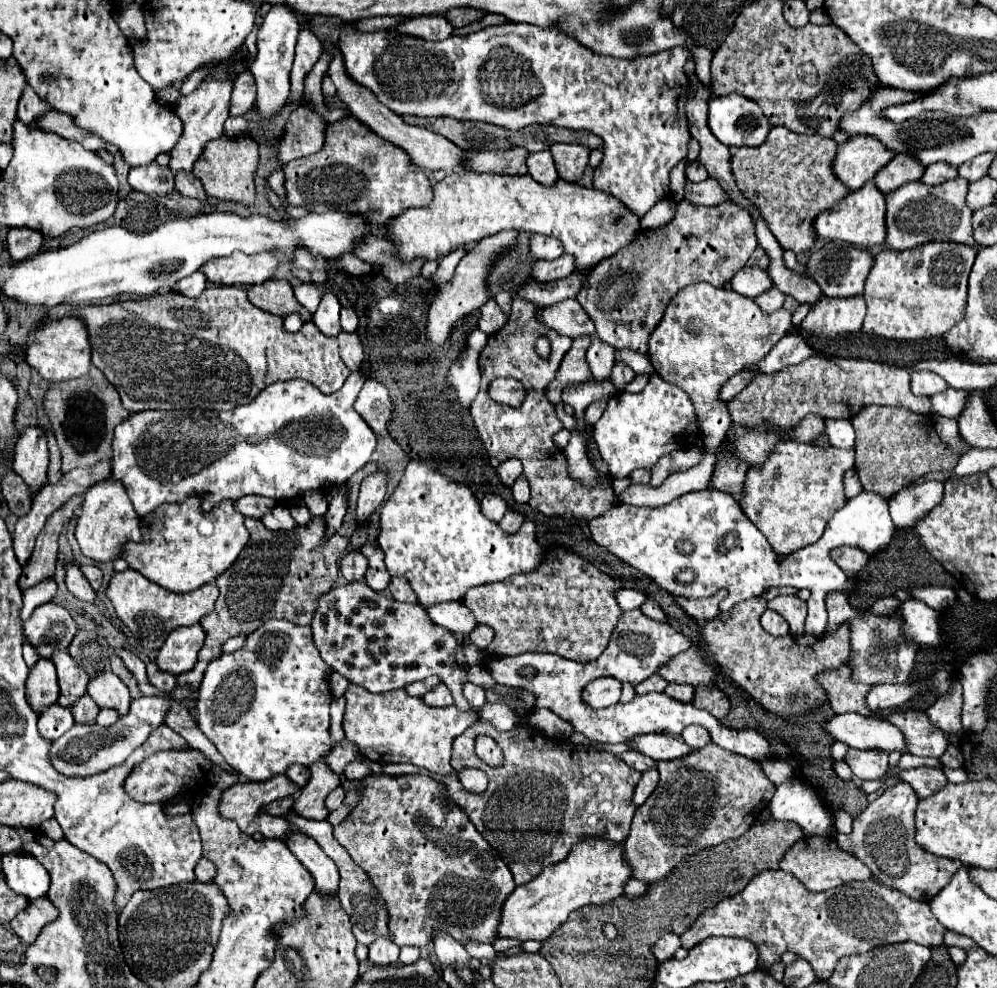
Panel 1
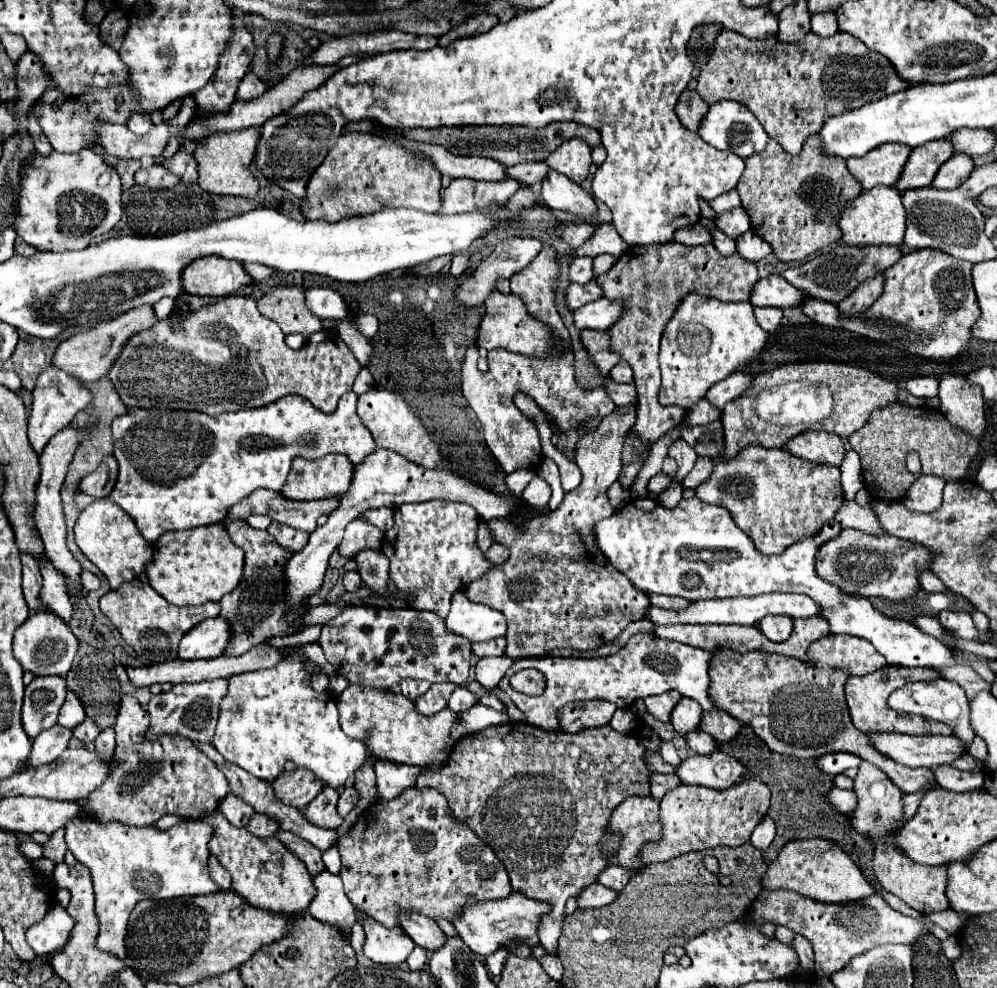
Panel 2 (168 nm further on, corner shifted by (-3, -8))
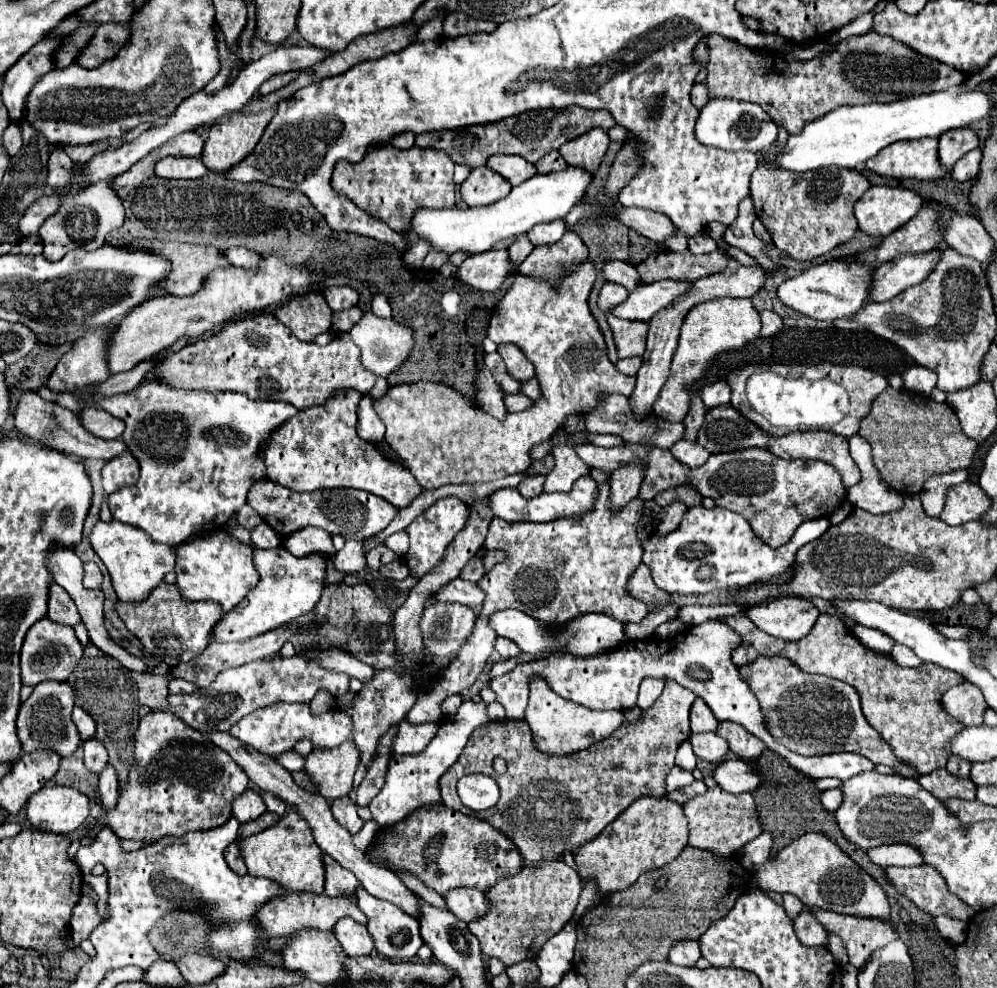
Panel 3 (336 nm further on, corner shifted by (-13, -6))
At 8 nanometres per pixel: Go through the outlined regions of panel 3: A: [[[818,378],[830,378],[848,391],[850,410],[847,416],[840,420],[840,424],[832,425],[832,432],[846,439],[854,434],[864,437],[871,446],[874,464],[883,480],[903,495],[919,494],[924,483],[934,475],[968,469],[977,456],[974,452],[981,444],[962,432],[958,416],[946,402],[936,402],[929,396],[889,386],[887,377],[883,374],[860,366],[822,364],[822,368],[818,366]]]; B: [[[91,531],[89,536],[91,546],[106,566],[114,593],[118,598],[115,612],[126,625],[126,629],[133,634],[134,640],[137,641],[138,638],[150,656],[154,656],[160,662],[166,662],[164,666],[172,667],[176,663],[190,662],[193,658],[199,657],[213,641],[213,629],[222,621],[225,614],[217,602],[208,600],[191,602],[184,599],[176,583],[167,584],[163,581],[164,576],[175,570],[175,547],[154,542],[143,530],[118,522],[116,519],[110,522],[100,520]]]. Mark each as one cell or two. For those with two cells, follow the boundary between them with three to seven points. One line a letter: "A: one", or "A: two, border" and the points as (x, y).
A: two, border (889, 387), (871, 403), (869, 411), (859, 421), (857, 433)
B: two, border (163, 581), (142, 601), (118, 601)

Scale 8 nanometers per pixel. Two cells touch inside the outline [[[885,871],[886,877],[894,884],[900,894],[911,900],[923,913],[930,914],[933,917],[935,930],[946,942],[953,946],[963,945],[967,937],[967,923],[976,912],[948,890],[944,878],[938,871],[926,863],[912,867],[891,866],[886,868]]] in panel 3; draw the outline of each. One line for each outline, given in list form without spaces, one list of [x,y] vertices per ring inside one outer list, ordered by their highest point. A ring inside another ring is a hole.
[[[926,863],[912,867],[891,866],[886,868],[885,871],[886,877],[894,884],[896,890],[906,896],[908,900],[911,900],[919,910],[922,910],[925,914],[930,914],[931,917],[946,915],[957,920],[969,922],[974,917],[974,913],[976,913],[971,906],[954,896],[948,890],[948,886],[940,873]]]
[[[950,916],[933,917],[935,930],[953,946],[963,945],[967,937],[967,921],[957,920]]]

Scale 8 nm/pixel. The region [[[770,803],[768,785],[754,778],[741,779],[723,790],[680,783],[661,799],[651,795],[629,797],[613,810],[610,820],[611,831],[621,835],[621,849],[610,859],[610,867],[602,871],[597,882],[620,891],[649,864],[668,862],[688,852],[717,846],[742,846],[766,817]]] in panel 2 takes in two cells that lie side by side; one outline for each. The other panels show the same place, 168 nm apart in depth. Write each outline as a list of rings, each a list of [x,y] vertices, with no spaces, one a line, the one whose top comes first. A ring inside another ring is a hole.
[[[754,778],[741,779],[739,783],[723,790],[680,783],[661,798],[659,820],[662,836],[660,840],[648,841],[642,845],[639,867],[634,869],[610,865],[598,876],[597,882],[620,891],[649,864],[668,862],[688,852],[714,849],[717,846],[742,846],[749,842],[754,828],[766,817],[770,803],[771,790],[768,785]]]
[[[651,795],[629,797],[613,810],[610,829],[621,835],[621,849],[610,859],[611,865],[639,867],[639,851],[645,842],[660,840],[661,799]]]

